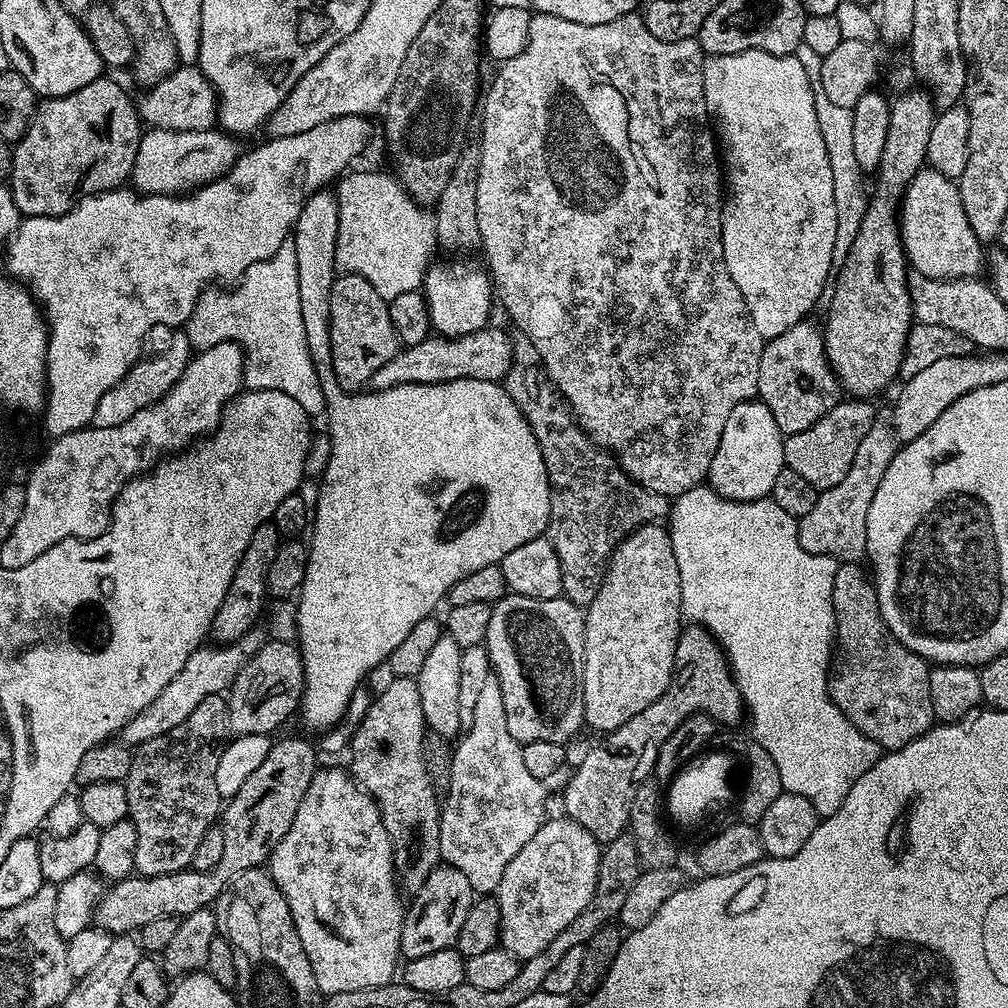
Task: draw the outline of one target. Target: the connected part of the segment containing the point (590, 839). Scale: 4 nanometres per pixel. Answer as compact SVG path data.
M565 816L549 817L510 860L495 890L494 896L499 902L501 947L519 960L540 954L586 908L596 893L601 851L601 843L580 823Z

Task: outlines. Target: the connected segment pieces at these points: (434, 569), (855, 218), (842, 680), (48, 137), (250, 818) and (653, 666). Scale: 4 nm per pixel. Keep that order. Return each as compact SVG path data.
M321 190L315 192L309 200L302 206L302 214L298 214L296 226L292 230L290 237L294 242L294 254L298 254L298 299L302 305L302 327L306 330L306 346L310 349L310 362L314 362L314 370L318 374L318 382L322 386L322 394L324 395L324 406L326 409L326 417L328 416L328 426L326 433L329 439L332 440L332 449L330 450L329 464L325 468L324 475L319 477L319 492L317 494L317 508L314 519L310 524L310 537L312 542L307 545L308 561L306 562L306 574L304 581L298 591L298 599L295 601L297 610L297 636L298 647L300 649L300 657L304 663L304 696L300 699L300 707L298 709L299 719L304 719L312 728L322 728L321 730L335 729L337 725L345 719L348 707L350 706L352 695L357 689L367 681L370 672L374 671L378 665L385 663L392 651L401 644L406 634L410 634L410 629L417 622L422 622L422 618L433 615L442 601L447 597L448 592L454 586L454 582L462 582L462 578L466 578L466 574L474 574L474 570L482 570L482 566L490 566L491 564L499 564L502 558L506 558L506 554L510 554L510 550L515 550L516 547L522 546L522 542L530 542L530 538L538 538L545 535L548 531L548 519L550 518L550 494L552 487L548 481L546 474L546 462L542 460L542 450L538 446L538 438L534 436L534 430L530 430L530 426L526 422L524 415L518 410L518 406L514 406L514 398L510 398L510 394L504 388L503 383L494 380L471 380L465 376L459 380L447 380L446 382L438 382L437 384L399 384L393 388L387 388L372 396L367 396L367 391L356 390L352 391L342 387L336 380L334 370L330 367L330 290L334 286L338 269L336 266L336 247L338 246L338 202L336 201L336 193L332 190Z
M804 43L796 47L794 53L806 69L806 74L811 80L815 90L815 112L819 118L819 130L822 132L822 140L826 145L826 152L830 159L830 170L833 171L834 206L837 211L837 233L834 240L833 267L839 268L844 264L849 253L850 246L854 244L855 235L858 234L865 212L868 209L869 197L862 179L864 173L858 166L858 160L854 155L854 120L851 108L837 106L829 97L821 84L821 62L823 57L815 53L810 46Z
M844 562L834 574L832 605L836 615L838 659L828 693L838 710L881 749L895 750L914 742L933 727L930 665L914 654L886 626L878 606L875 583L856 562Z
M101 74L90 86L66 94L48 98L37 107L30 126L12 149L12 197L21 217L61 216L88 196L98 196L111 188L121 187L131 177L134 158L138 154L142 121L134 100L116 80L107 80Z
M300 736L277 739L262 766L258 766L258 770L246 778L242 790L238 790L238 794L231 796L223 805L222 827L226 834L226 846L222 862L218 862L218 866L209 872L185 870L151 878L133 874L115 881L96 903L95 927L118 937L135 933L146 926L146 922L154 922L154 918L183 918L194 914L194 910L212 908L238 874L267 865L268 857L278 842L286 838L286 830L294 826L294 814L298 814L298 806L302 806L302 798L318 770L316 752L317 745Z
M663 523L635 528L616 547L604 569L604 581L584 612L584 724L599 734L618 730L634 714L642 714L650 702L662 698L676 670L676 647L682 631L678 558L674 558L672 536Z

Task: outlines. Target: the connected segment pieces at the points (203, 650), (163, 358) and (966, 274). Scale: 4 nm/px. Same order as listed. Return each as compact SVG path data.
M253 630L232 644L197 648L190 654L186 666L178 674L174 674L174 678L170 678L170 686L166 686L166 690L162 690L162 694L158 694L158 698L154 698L154 702L146 706L146 710L142 710L142 714L126 722L122 733L123 743L139 746L150 742L150 738L158 738L174 730L174 726L182 726L182 722L186 722L186 718L190 718L190 714L198 710L198 702L202 702L202 698L219 696L231 689L236 675L244 669L244 664L249 658L264 645L265 639L263 631L260 633L260 630Z
M180 334L173 338L172 345L161 356L152 356L149 360L147 358L137 360L135 366L113 388L106 390L106 394L102 394L92 415L91 427L118 426L138 410L159 402L182 378L193 355L194 349L189 344L187 335Z
M931 166L921 168L904 191L898 215L904 255L919 275L935 280L967 280L985 271L986 252L980 249L982 242L974 230L970 230L957 181Z

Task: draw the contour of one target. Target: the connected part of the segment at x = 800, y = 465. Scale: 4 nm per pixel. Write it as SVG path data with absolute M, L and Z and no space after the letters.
M848 398L833 406L830 411L814 426L802 430L793 436L784 437L784 462L786 467L794 470L810 482L817 490L830 486L838 486L846 474L850 474L850 466L854 466L854 454L858 454L858 446L862 438L870 430L870 426L878 418L878 412L871 408L864 398Z

